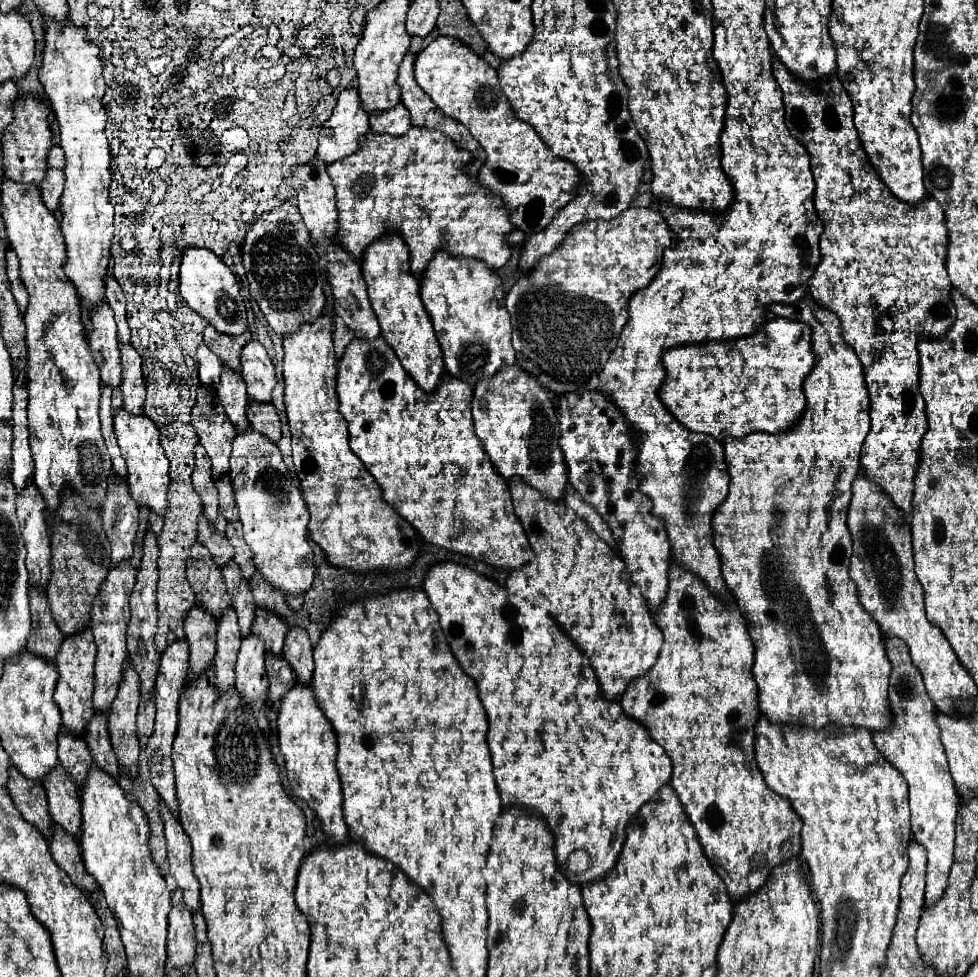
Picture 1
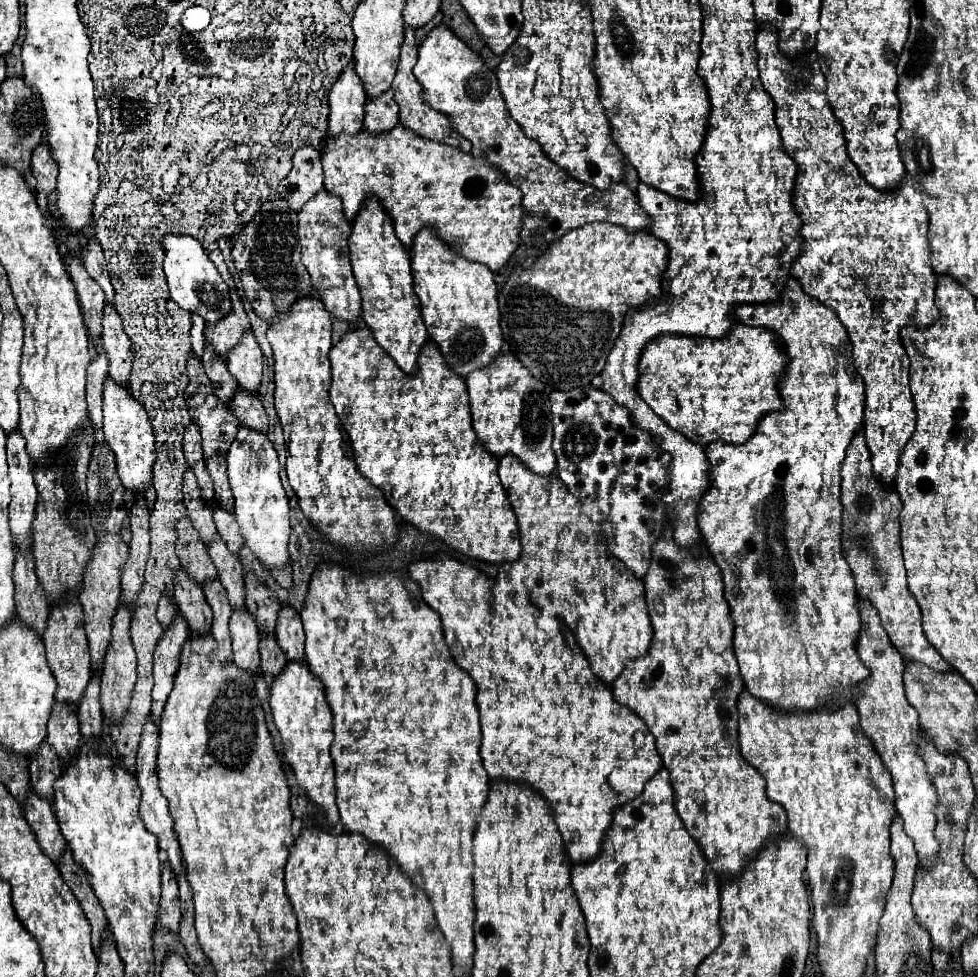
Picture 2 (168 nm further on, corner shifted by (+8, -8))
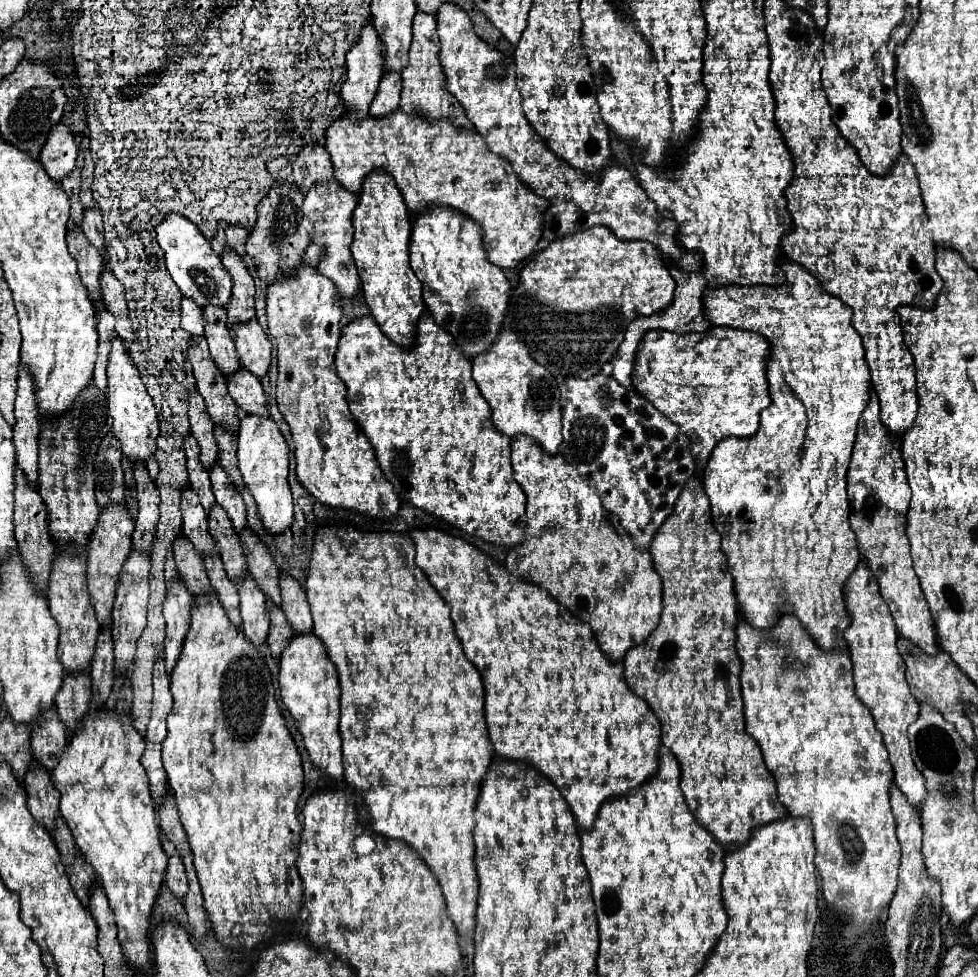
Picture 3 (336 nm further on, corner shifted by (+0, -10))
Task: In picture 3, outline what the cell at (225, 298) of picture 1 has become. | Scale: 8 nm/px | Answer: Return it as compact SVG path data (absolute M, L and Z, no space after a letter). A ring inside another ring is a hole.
M169 214L157 228L157 242L165 252L165 264L167 270L173 278L173 282L179 286L181 294L189 300L193 300L199 308L205 306L227 306L231 300L231 288L233 282L229 278L229 272L225 270L225 266L221 264L221 258L213 252L211 244L203 238L203 234L199 232L199 228L179 216L179 214Z

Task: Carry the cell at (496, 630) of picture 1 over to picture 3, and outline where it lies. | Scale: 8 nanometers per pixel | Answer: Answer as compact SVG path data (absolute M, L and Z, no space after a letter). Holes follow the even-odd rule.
M431 528L431 530L413 530L411 532L411 538L413 538L415 548L417 548L417 558L415 558L417 566L427 574L429 582L441 594L441 598L451 606L451 620L455 624L455 634L457 634L457 638L463 644L465 656L479 670L479 674L483 678L483 686L485 686L485 718L487 718L487 730L489 730L489 738L491 738L495 756L501 758L501 760L525 762L529 768L533 768L539 774L547 776L557 786L557 790L561 792L561 796L567 800L567 804L569 804L569 808L571 808L571 812L575 816L577 828L579 830L591 830L605 800L619 798L623 794L629 794L631 790L639 788L647 778L651 778L657 772L659 748L661 748L659 720L655 718L655 714L651 712L651 708L647 706L647 702L641 700L639 696L635 696L629 690L629 686L627 686L627 682L623 678L623 664L621 662L613 664L601 652L601 648L599 648L593 632L589 630L589 626L585 626L583 622L579 622L577 618L573 618L569 614L569 610L565 610L561 604L555 602L555 598L549 596L547 590L541 590L541 586L533 586L529 582L517 580L503 566L495 564L489 556L485 556L483 552L479 552L477 548L473 548L463 538L455 538L451 534L445 534L445 532L435 530L435 528Z

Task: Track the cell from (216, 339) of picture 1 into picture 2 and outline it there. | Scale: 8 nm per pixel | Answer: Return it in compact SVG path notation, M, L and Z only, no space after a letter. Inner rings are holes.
M231 290L231 302L233 302L233 308L229 316L225 316L225 320L219 320L219 324L205 326L205 338L213 344L215 352L221 356L227 356L227 352L241 340L245 330L251 328L237 290Z

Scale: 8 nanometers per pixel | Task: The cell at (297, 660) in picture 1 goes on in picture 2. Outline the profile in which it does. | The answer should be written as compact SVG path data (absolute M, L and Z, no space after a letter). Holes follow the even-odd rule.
M281 606L281 612L277 616L275 636L277 636L279 646L285 652L287 660L305 660L303 624L301 624L301 616L297 616L297 612L293 612L293 608Z

